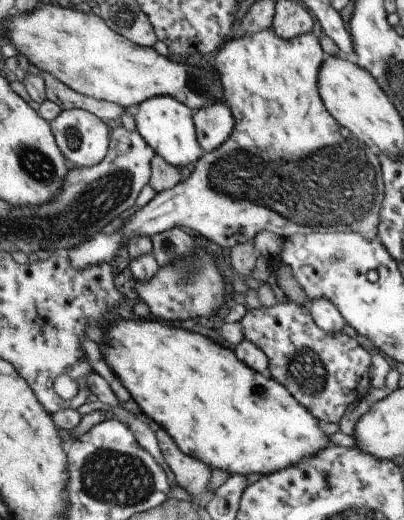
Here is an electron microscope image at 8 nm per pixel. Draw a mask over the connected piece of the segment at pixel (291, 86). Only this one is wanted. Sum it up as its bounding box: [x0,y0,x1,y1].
[67,28,384,269]

